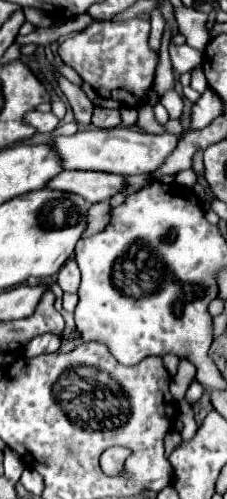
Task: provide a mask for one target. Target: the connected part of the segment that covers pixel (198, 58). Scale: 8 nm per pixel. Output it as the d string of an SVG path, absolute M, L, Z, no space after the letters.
M169 46L172 66L178 74L184 74L196 66L200 66L204 53L190 46Z

